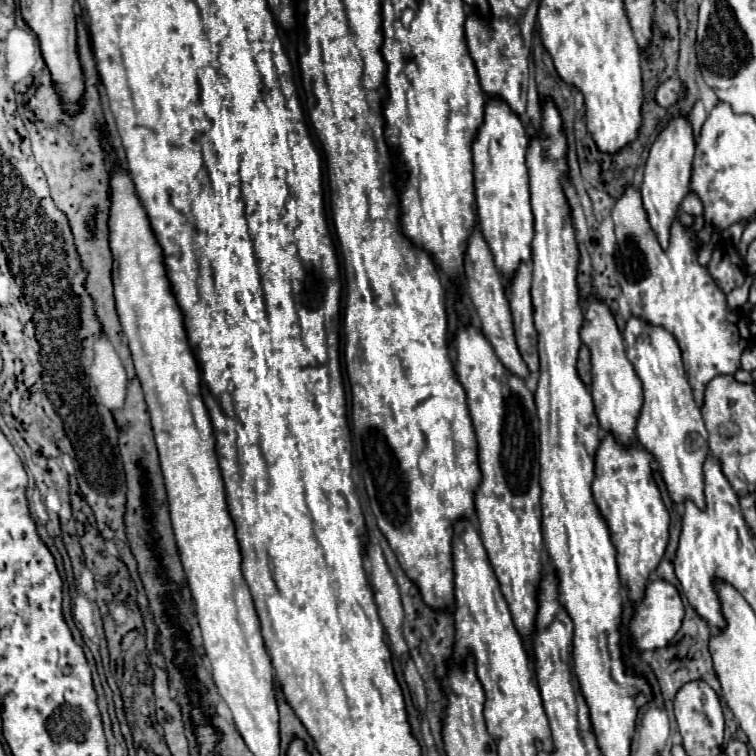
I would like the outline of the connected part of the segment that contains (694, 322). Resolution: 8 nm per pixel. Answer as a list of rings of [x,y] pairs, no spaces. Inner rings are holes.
[[[627,184],[617,198],[611,216],[617,234],[617,280],[629,300],[631,312],[651,324],[667,328],[675,336],[683,352],[693,398],[697,406],[703,408],[703,392],[711,378],[719,374],[735,374],[741,368],[741,354],[754,343],[747,321],[741,320],[741,316],[727,306],[725,292],[697,260],[697,232],[705,222],[703,218],[695,218],[691,226],[685,226],[675,218],[669,248],[663,250],[643,208],[641,190],[631,184]]]

